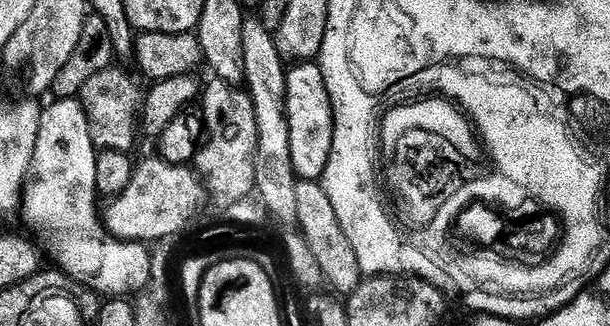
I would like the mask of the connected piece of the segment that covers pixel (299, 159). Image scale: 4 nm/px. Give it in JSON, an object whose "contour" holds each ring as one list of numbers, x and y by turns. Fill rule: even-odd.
{"contour":[[303,61,287,71,287,102,285,104,289,141,291,142,291,164,296,176,303,181,319,181,331,156,335,136,335,114,331,98,323,80,323,68,311,61]]}

